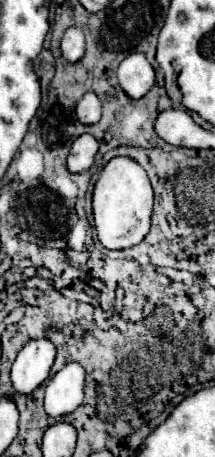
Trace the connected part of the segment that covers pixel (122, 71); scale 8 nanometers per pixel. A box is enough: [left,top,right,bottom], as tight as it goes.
[118,52,154,98]

